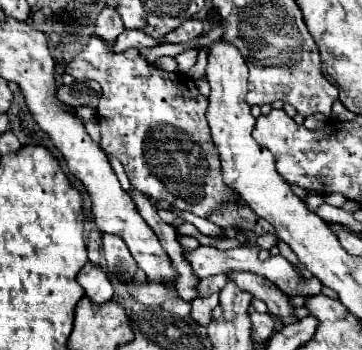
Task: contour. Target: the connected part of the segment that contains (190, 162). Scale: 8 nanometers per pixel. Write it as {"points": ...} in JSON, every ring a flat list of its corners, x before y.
{"points":[[90,37,88,45,74,57,72,63,66,65,66,73,74,75,74,79,94,79,102,85,104,93,98,105,98,121,102,127,100,147,124,165,134,189,150,199,166,201,178,209,196,213,198,217,206,217,212,209,226,201,236,201,232,189,222,183,220,159,216,147,212,145,204,115,208,99,198,91,196,83,186,73,166,73,144,61,138,49,112,53,96,37]]}

